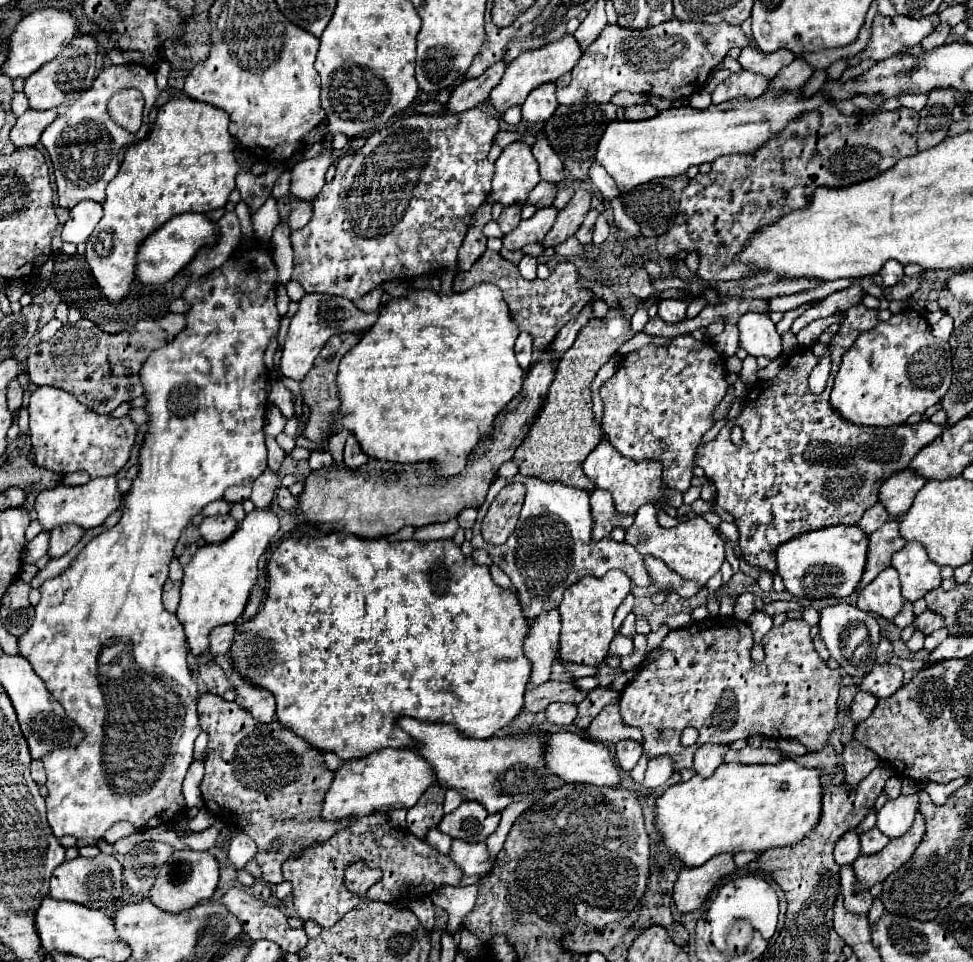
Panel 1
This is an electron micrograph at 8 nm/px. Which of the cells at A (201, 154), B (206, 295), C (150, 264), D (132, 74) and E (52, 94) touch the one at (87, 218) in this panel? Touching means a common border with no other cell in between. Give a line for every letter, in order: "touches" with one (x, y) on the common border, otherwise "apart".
A: touches (97, 223)
B: apart
C: apart
D: touches (86, 199)
E: apart

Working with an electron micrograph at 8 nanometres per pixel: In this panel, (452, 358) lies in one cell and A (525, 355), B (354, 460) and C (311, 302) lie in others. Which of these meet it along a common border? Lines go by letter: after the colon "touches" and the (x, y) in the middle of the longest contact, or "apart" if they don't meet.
A: touches (515, 354)
B: touches (360, 445)
C: touches (373, 324)

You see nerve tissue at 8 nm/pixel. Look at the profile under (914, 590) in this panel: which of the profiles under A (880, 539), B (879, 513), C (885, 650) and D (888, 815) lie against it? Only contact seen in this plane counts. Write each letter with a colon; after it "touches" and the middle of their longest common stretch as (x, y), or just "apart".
A: touches (895, 551)
B: apart
C: apart
D: apart

